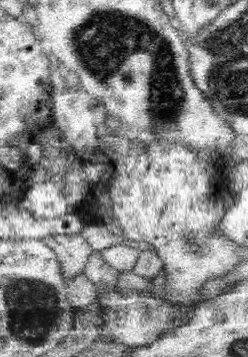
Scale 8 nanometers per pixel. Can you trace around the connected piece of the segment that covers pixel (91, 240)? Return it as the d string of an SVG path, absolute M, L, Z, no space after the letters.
M87 224L81 231L81 235L87 240L87 243L94 251L100 252L100 250L105 248L121 244L124 246L131 246L131 248L137 248L140 252L145 250L155 252L155 248L149 243L127 239L119 230L114 230L112 227L108 227L104 224Z

